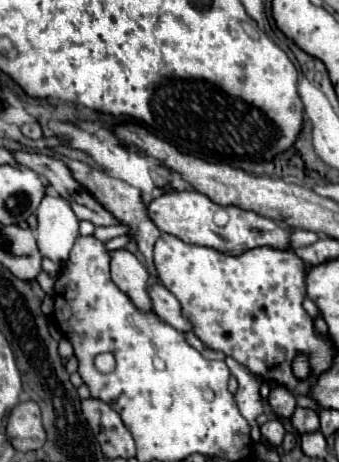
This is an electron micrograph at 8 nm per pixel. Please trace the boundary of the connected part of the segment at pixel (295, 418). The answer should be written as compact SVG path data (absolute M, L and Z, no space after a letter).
M295 408L291 416L291 424L301 434L311 434L319 430L319 414L311 408Z

